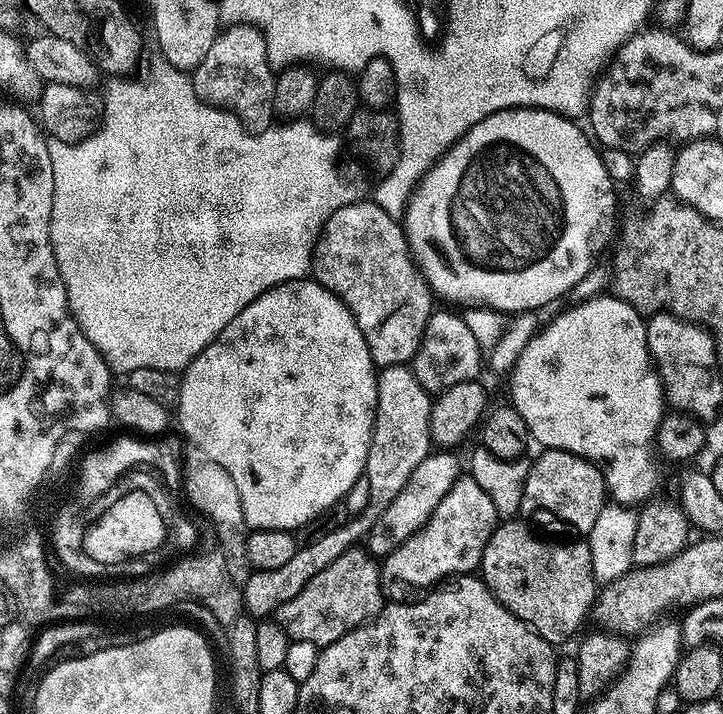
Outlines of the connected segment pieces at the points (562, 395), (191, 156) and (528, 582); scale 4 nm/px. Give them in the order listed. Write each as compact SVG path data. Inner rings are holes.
M601 294L585 302L577 303L572 307L576 308L562 313L561 316L556 317L550 324L546 325L545 328L543 325L536 335L532 337L532 341L526 346L526 350L522 350L518 362L510 373L510 379L512 379L511 407L516 408L518 414L522 414L522 422L526 422L529 437L535 443L537 440L540 443L539 447L541 449L557 448L558 450L566 450L570 454L580 456L584 460L590 460L597 465L603 466L604 487L607 495L615 503L623 506L643 505L645 502L653 499L652 495L655 494L656 487L660 484L660 468L656 465L656 458L658 460L656 435L660 430L660 420L666 411L664 386L660 382L660 374L656 370L652 356L648 353L645 317L641 316L639 312L635 312L629 304L622 302L614 294Z
M183 71L177 76L172 76L172 80L176 80L176 88L144 88L144 84L139 84L135 78L109 79L108 89L104 92L104 117L101 120L99 117L98 127L95 131L85 136L84 139L75 142L48 140L50 162L54 166L54 206L52 207L52 221L50 222L50 238L52 239L54 258L58 262L60 277L66 286L68 309L78 322L82 334L86 334L86 338L90 338L90 342L100 351L109 368L117 373L121 372L121 374L127 374L134 370L166 370L177 374L183 373L188 364L194 362L194 358L198 358L198 354L202 354L202 350L206 350L206 346L210 346L210 342L214 342L214 338L218 338L218 334L222 334L222 330L226 330L226 326L230 326L232 319L238 314L242 314L242 310L246 310L246 306L250 306L250 302L254 302L254 298L258 298L263 292L278 286L282 282L305 279L312 271L312 252L316 248L320 232L326 226L326 222L335 212L342 210L347 204L355 204L358 199L355 186L340 173L340 168L336 165L340 160L340 140L336 137L339 135L316 127L315 123L308 118L292 118L284 122L281 128L273 126L267 128L265 132L247 132L240 119L233 112L229 112L226 108L215 108L213 104L200 100L198 94L194 94L191 79ZM140 124L160 124L160 132L156 132L156 144L148 144L148 128L140 128Z
M513 518L497 523L490 534L490 542L486 542L478 572L494 598L498 598L510 614L529 624L547 644L561 646L585 627L584 619L592 603L598 600L598 581L592 569L590 546L586 542L547 544L522 521Z

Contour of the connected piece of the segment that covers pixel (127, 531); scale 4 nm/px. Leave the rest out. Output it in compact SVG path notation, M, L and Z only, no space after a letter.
M149 493L124 494L118 502L110 504L101 517L87 525L84 548L95 561L107 565L120 565L126 560L148 558L165 543L162 516Z

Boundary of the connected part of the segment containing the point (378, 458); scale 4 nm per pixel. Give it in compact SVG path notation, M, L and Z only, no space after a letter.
M399 364L379 369L376 385L378 386L378 402L376 403L376 421L370 442L370 454L364 467L365 478L370 482L370 502L361 512L345 519L334 534L326 534L314 546L297 547L294 558L286 562L286 566L278 566L278 570L253 571L248 581L242 585L243 607L252 618L268 618L275 613L278 606L290 602L318 570L326 570L334 558L338 558L349 548L359 545L368 535L368 531L378 521L379 516L402 491L402 486L410 479L422 460L433 451L432 434L430 432L430 410L433 397L414 378L411 367Z

